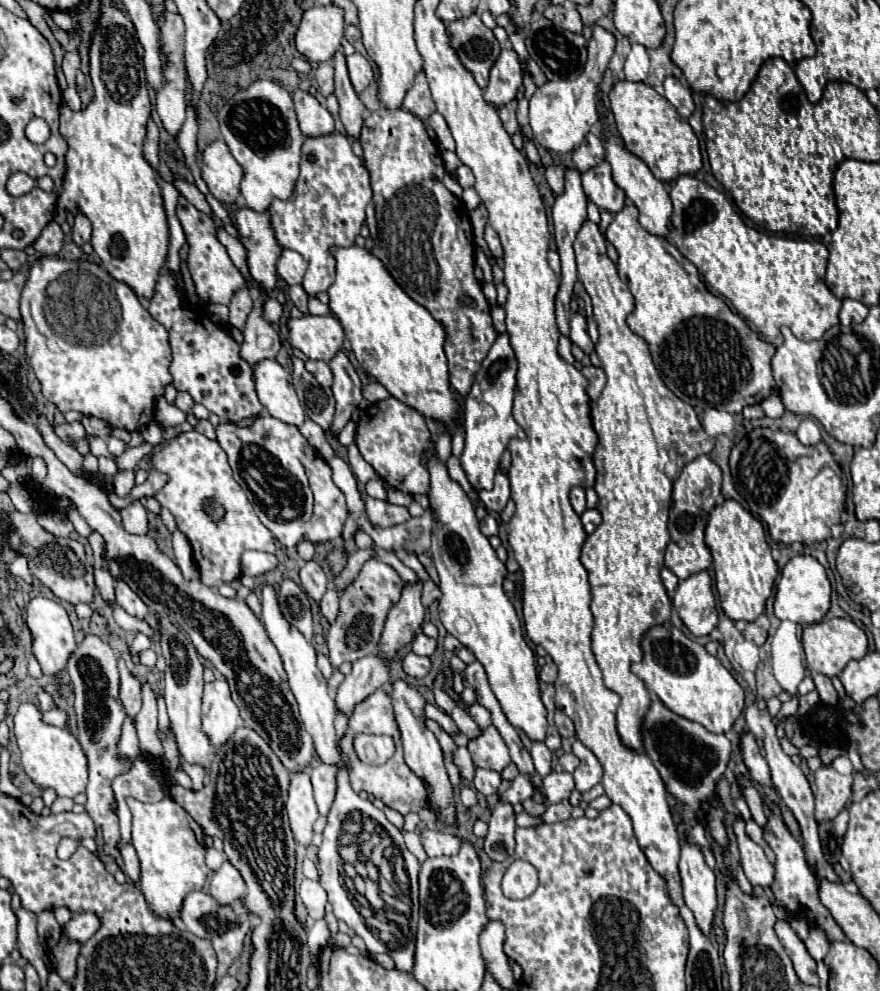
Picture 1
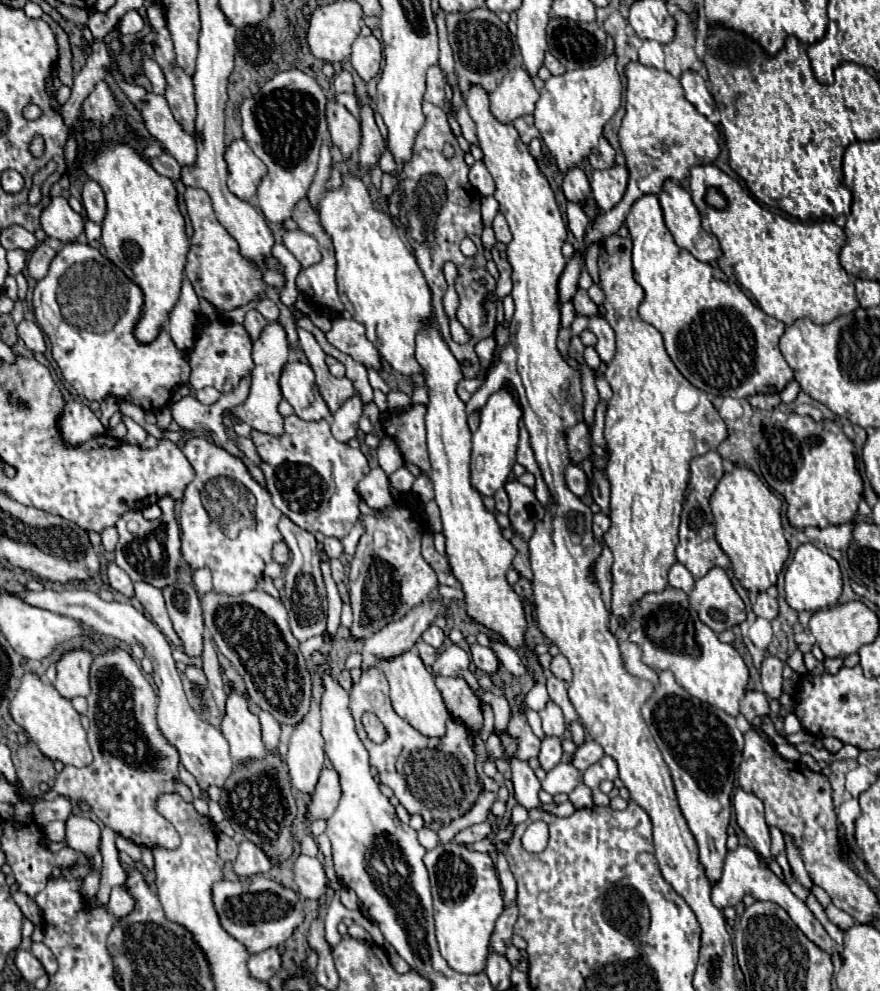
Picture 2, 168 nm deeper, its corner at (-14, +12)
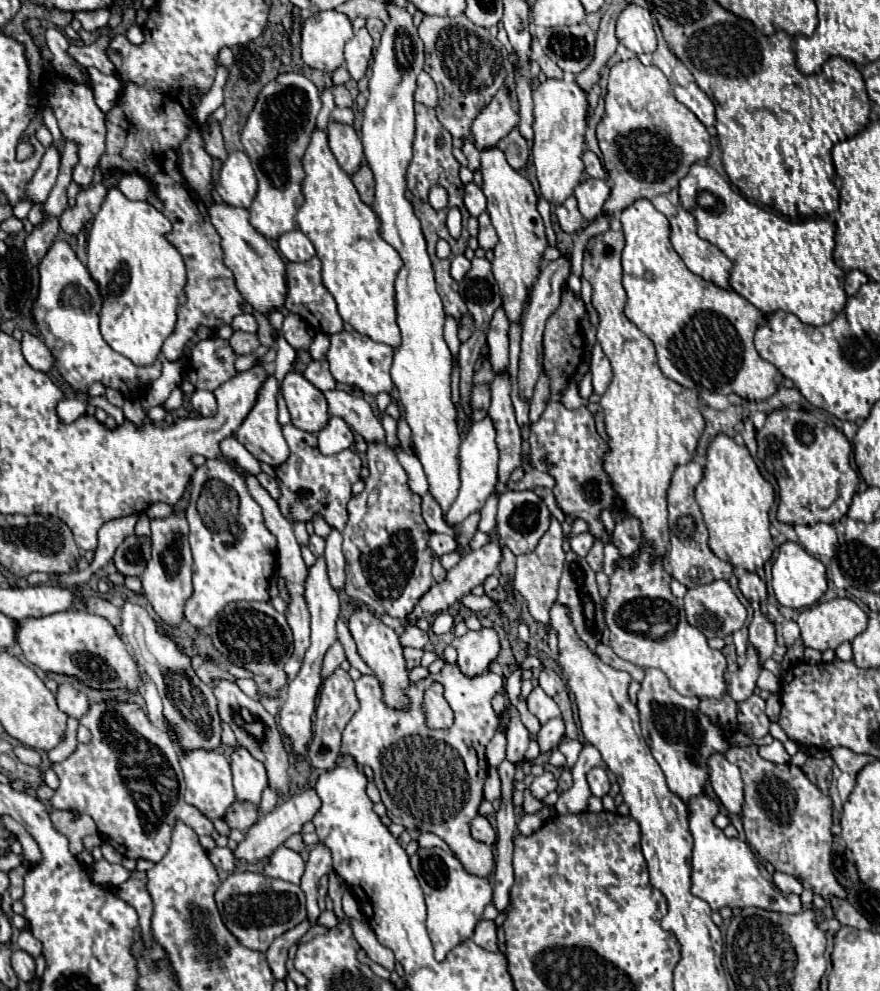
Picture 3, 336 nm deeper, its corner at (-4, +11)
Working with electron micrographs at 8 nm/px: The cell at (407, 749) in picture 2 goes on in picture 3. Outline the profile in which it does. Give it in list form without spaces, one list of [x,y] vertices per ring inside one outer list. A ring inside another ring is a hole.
[[[446,662],[438,674],[428,674],[424,680],[411,682],[407,690],[410,707],[395,710],[386,706],[376,676],[360,676],[356,680],[360,708],[344,728],[340,748],[342,754],[354,758],[356,766],[370,766],[374,770],[374,784],[394,824],[440,836],[462,866],[480,878],[488,878],[494,872],[494,850],[472,838],[470,822],[478,816],[484,798],[482,788],[488,776],[486,744],[498,730],[498,718],[492,710],[492,698],[496,694],[504,694],[500,674],[488,670],[476,678],[468,678],[456,664]],[[432,682],[444,684],[444,698],[454,712],[454,724],[446,730],[434,730],[434,734],[426,728],[422,710],[424,690]]]

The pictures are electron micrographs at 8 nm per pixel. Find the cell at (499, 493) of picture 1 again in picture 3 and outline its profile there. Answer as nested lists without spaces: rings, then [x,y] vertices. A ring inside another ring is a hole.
[[[506,490],[502,496],[500,496],[500,502],[498,502],[498,534],[504,542],[506,548],[510,548],[516,556],[520,554],[528,554],[532,552],[542,534],[546,534],[546,530],[550,528],[550,510],[548,506],[544,504],[544,500],[532,492],[532,490],[524,490],[524,492],[512,492],[512,490]]]

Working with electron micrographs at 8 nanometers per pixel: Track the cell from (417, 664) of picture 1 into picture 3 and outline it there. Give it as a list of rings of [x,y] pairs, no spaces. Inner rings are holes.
[[[404,648],[404,660],[406,660],[406,668],[412,670],[416,666],[420,666],[420,658],[422,658],[422,650],[414,650],[414,648]]]

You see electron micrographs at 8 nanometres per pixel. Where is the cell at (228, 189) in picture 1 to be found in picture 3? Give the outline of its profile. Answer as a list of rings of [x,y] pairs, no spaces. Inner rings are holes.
[[[232,152],[222,164],[216,192],[230,206],[250,208],[256,196],[256,176],[250,158],[244,152]]]

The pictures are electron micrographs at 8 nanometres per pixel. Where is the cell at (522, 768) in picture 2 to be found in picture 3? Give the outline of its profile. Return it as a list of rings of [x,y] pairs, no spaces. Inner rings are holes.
[[[508,706],[508,716],[510,716],[510,724],[508,724],[508,750],[506,750],[506,758],[510,762],[518,762],[520,758],[524,758],[524,752],[528,748],[530,742],[530,732],[526,730],[526,726],[520,720],[520,712],[516,710],[516,706]]]

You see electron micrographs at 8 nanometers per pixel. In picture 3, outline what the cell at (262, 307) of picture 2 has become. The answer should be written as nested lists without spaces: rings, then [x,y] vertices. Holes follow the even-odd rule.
[[[240,314],[240,316],[236,316],[230,326],[232,326],[232,330],[242,330],[242,332],[250,332],[250,334],[254,334],[258,330],[258,324],[256,324],[256,320],[254,320],[252,314]]]

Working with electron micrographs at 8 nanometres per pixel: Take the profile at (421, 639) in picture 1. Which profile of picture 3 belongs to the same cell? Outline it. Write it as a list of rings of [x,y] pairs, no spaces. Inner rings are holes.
[[[408,626],[402,634],[400,634],[400,644],[402,646],[410,646],[410,648],[424,648],[424,644],[428,642],[428,634],[422,632],[416,626]]]

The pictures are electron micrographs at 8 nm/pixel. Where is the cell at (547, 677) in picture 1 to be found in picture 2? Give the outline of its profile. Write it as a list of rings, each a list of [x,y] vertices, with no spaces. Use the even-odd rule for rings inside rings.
[[[556,655],[556,657],[552,659],[550,671],[552,671],[556,677],[564,679],[564,681],[570,681],[570,679],[572,679],[572,669],[570,669],[570,663],[568,663],[568,659],[566,659],[564,655]]]

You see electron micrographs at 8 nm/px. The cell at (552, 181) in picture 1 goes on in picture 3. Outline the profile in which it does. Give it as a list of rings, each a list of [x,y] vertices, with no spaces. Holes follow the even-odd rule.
[[[570,196],[562,206],[556,206],[556,216],[558,216],[560,228],[562,228],[566,234],[578,232],[578,230],[582,228],[582,224],[584,224],[582,214],[578,212],[578,206],[576,206],[574,196]]]

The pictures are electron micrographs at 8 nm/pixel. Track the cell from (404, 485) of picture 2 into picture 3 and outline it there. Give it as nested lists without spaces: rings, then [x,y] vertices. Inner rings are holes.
[[[372,442],[374,446],[368,446],[368,466],[370,476],[366,480],[366,488],[356,494],[348,504],[348,524],[342,532],[344,544],[342,552],[346,556],[346,594],[354,600],[366,602],[370,608],[374,608],[378,614],[398,616],[406,618],[418,600],[430,590],[432,586],[432,550],[428,548],[428,540],[432,536],[432,530],[426,526],[422,514],[420,514],[420,502],[422,498],[414,494],[408,486],[408,476],[402,464],[398,462],[396,452],[382,444]]]

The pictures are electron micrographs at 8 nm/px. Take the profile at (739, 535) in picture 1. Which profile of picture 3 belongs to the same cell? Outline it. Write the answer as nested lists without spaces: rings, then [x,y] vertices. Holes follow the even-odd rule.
[[[718,434],[708,444],[704,478],[696,486],[696,502],[710,532],[708,546],[718,558],[750,572],[770,560],[774,544],[768,530],[768,510],[774,504],[774,488],[764,480],[746,446],[736,444],[736,440],[726,434]]]

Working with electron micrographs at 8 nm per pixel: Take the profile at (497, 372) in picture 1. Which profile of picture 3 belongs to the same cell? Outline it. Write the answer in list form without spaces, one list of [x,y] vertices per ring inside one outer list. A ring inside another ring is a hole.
[[[484,418],[476,422],[466,438],[462,440],[460,452],[458,452],[458,464],[460,464],[460,492],[456,500],[452,502],[450,510],[446,512],[446,524],[448,526],[460,526],[462,520],[466,520],[470,514],[480,512],[486,504],[486,498],[494,492],[494,482],[498,482],[498,448],[496,448],[496,430],[492,426],[490,418]]]

